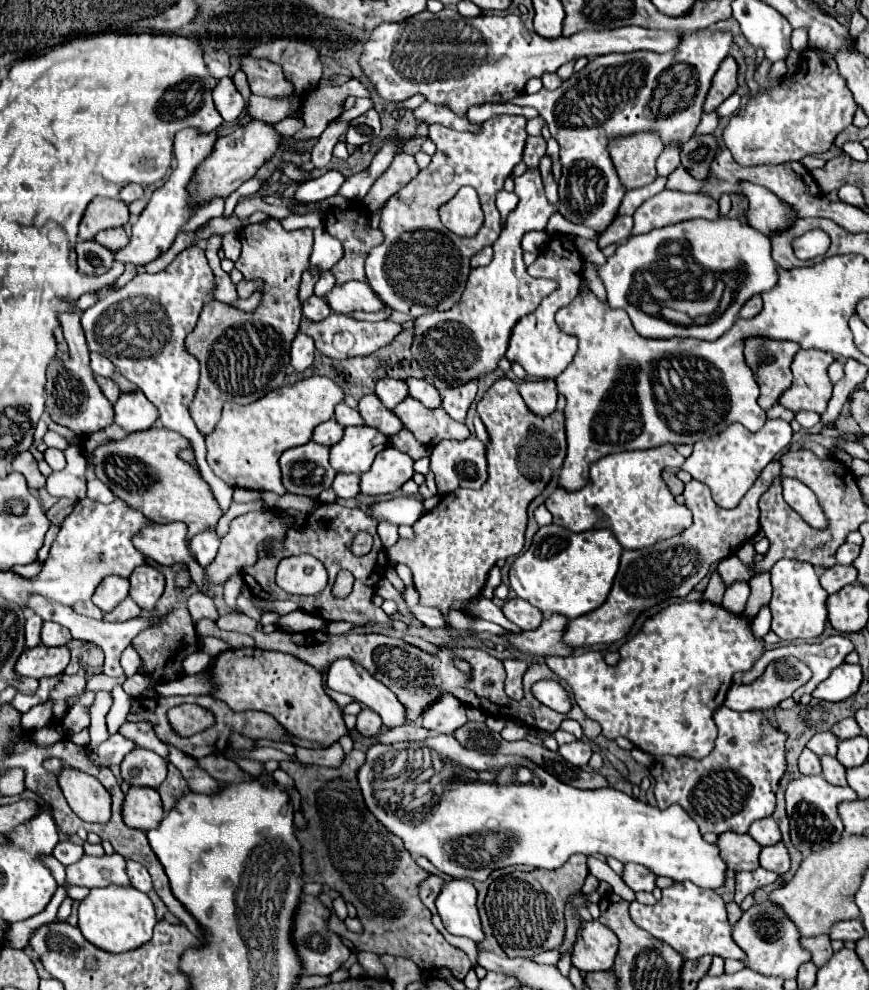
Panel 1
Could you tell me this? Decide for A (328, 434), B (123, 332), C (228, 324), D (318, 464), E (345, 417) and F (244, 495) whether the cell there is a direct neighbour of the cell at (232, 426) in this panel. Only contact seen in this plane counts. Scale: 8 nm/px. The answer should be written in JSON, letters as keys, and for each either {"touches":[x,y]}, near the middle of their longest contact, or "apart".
{"A":{"touches":[316,426]},"B":{"touches":[212,469]},"C":{"touches":[241,404]},"D":{"touches":[279,462]},"E":{"touches":[334,408]},"F":{"touches":[248,488]}}

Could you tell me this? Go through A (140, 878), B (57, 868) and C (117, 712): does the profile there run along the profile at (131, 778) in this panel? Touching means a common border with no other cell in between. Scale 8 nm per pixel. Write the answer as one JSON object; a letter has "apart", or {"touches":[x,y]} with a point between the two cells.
{"A":"apart","B":"apart","C":"apart"}

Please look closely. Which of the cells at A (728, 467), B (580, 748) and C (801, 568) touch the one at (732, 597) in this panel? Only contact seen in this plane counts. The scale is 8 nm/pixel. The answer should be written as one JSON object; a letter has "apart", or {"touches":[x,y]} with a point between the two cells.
{"A":"apart","B":"apart","C":"apart"}

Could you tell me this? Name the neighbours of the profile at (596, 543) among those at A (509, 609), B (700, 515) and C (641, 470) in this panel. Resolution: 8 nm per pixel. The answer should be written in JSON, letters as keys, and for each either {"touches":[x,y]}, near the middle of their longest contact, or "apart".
{"A":{"touches":[530,603]},"B":{"touches":[608,592]},"C":{"touches":[591,529]}}

